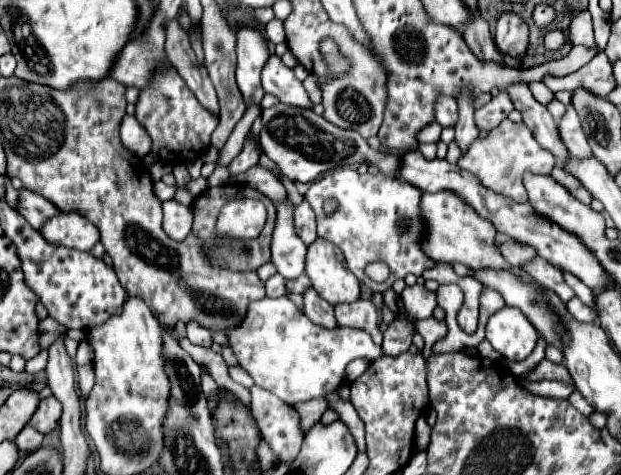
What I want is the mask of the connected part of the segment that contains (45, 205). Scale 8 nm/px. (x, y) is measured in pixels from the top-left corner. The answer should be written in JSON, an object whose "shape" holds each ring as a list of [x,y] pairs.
{"shape":[[[18,189],[18,205],[16,211],[26,217],[26,221],[34,227],[40,229],[42,223],[58,213],[58,207],[54,207],[48,199],[44,199],[42,195],[36,195],[34,191],[28,189]]]}

